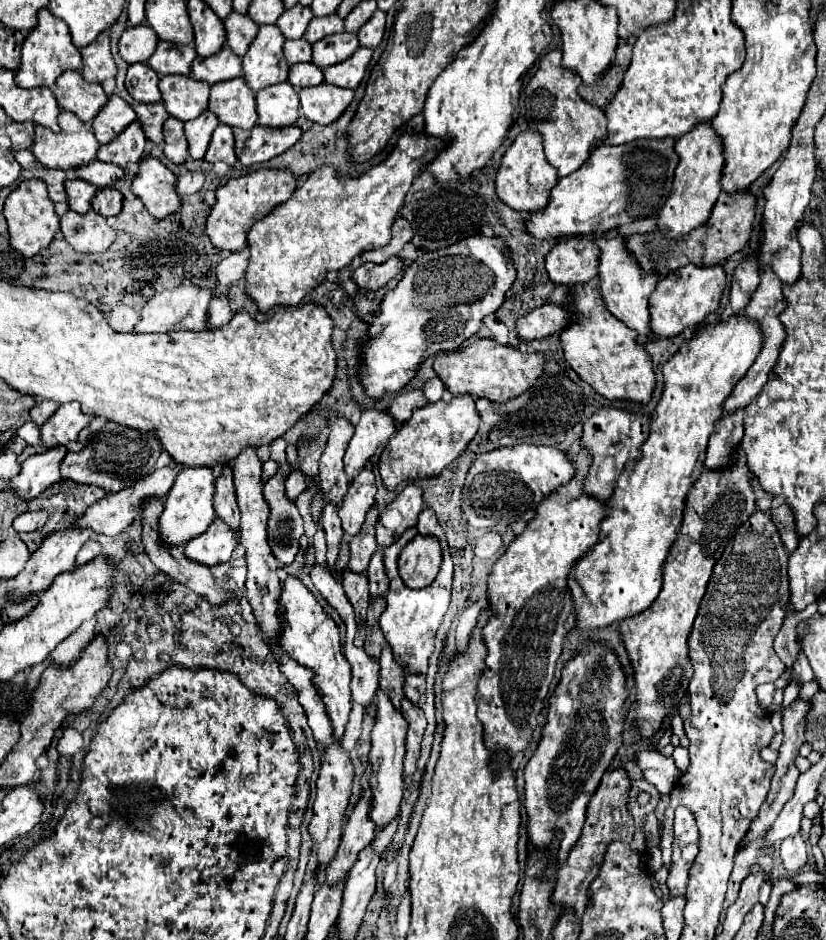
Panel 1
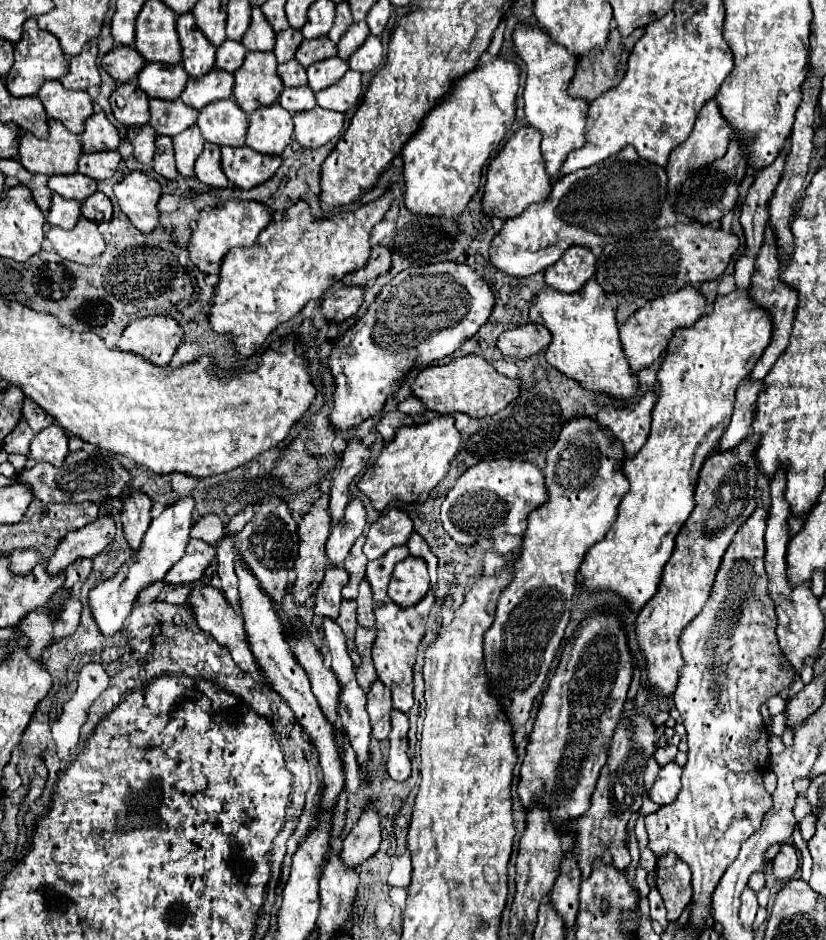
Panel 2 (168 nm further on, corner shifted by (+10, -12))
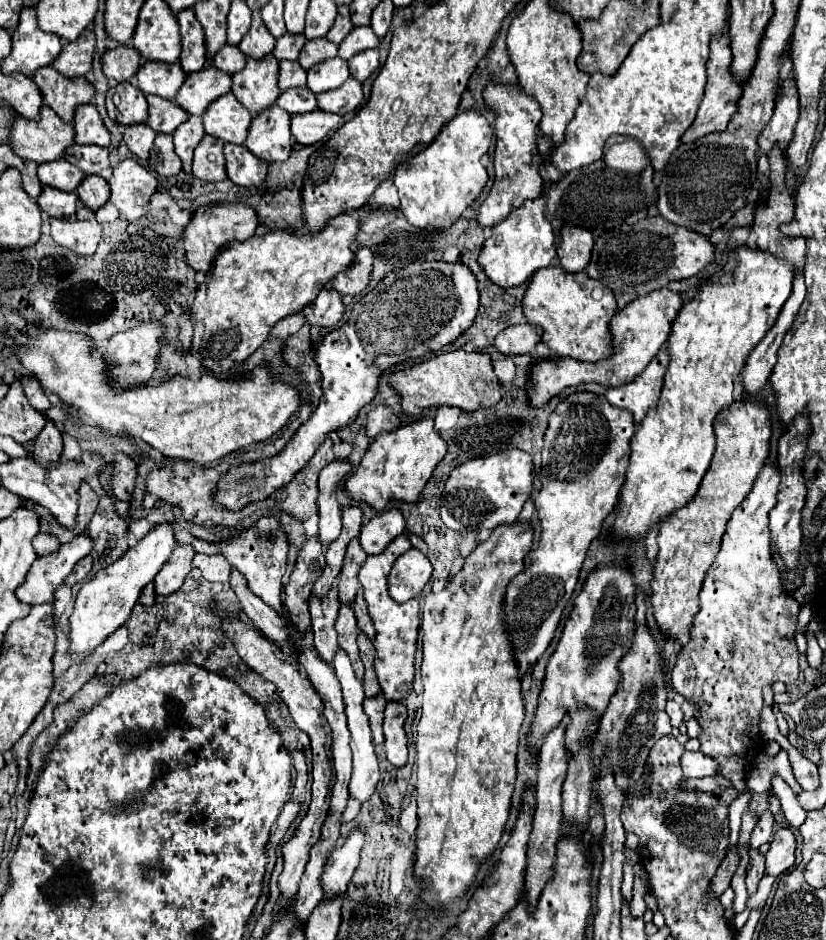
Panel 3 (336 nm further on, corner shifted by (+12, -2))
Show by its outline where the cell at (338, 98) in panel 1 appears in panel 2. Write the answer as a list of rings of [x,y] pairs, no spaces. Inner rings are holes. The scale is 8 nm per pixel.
[[[316,107],[312,111],[294,113],[294,139],[302,147],[322,147],[334,139],[344,127],[344,115]]]

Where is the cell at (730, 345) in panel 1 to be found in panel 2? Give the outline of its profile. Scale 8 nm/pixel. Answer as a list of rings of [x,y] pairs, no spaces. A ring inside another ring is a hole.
[[[736,289],[728,295],[718,295],[714,301],[714,309],[708,315],[702,315],[692,327],[680,327],[674,331],[674,337],[668,343],[666,357],[662,359],[658,371],[658,401],[652,411],[652,429],[646,445],[634,455],[634,459],[626,459],[624,475],[630,481],[630,491],[622,497],[618,507],[618,517],[610,531],[598,541],[588,553],[580,567],[582,589],[602,591],[610,589],[622,597],[626,597],[634,611],[640,611],[656,593],[662,569],[672,555],[674,539],[690,517],[696,501],[694,489],[698,483],[698,473],[712,453],[712,447],[720,443],[720,435],[724,427],[728,427],[728,419],[732,417],[734,397],[738,383],[746,379],[768,347],[772,337],[772,317],[764,307],[752,303],[750,289]]]

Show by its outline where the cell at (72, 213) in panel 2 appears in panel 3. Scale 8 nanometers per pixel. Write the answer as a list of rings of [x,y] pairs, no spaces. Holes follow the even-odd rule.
[[[44,187],[42,195],[38,197],[38,205],[44,213],[56,219],[66,219],[74,221],[76,217],[76,193],[62,193],[54,187]]]

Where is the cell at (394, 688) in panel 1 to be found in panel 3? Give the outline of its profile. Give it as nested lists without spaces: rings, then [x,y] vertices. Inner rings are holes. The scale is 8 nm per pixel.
[[[378,693],[376,697],[364,699],[364,711],[366,711],[366,715],[370,717],[370,729],[372,729],[374,745],[380,745],[380,743],[384,741],[384,733],[382,733],[384,707],[386,707],[386,699],[384,699],[382,693]]]

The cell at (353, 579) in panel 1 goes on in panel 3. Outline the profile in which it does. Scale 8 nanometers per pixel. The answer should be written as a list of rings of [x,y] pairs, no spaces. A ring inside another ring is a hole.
[[[348,603],[340,605],[340,613],[338,613],[338,621],[336,621],[336,631],[338,631],[338,645],[348,653],[348,657],[352,661],[352,667],[356,671],[356,677],[362,679],[364,665],[360,661],[358,645],[356,645],[356,635],[360,633],[360,629],[358,629],[352,605],[348,605]]]

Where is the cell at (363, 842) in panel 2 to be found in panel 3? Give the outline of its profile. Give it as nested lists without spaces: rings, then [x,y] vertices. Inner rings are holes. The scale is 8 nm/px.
[[[354,827],[346,837],[344,845],[336,847],[334,853],[330,853],[330,861],[326,863],[326,869],[322,873],[324,897],[334,897],[344,893],[348,881],[352,879],[358,867],[364,839],[366,839],[366,833],[360,827]]]

